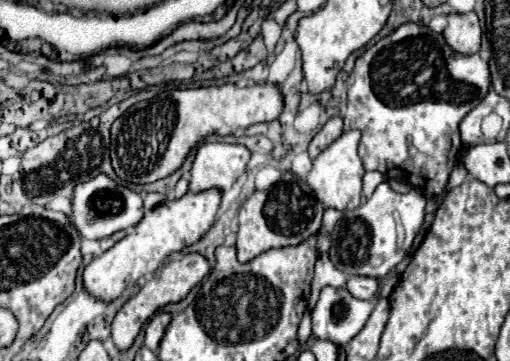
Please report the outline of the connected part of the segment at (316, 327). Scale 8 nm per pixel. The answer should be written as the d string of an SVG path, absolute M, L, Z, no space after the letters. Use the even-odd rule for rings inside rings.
M324 287L320 291L320 299L316 303L316 307L312 309L312 333L318 339L328 339L336 345L344 345L348 343L368 321L370 313L372 313L374 301L362 301L356 299L348 293L348 289L336 289L336 287Z

